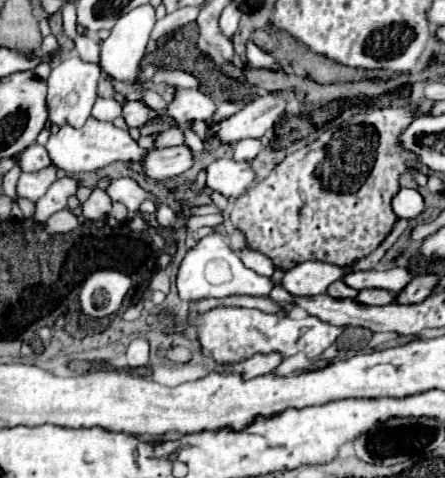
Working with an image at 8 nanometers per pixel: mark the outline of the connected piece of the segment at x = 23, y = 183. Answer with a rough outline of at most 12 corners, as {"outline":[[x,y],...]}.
{"outline":[[56,165],[22,173],[18,197],[38,201],[56,181]]}

